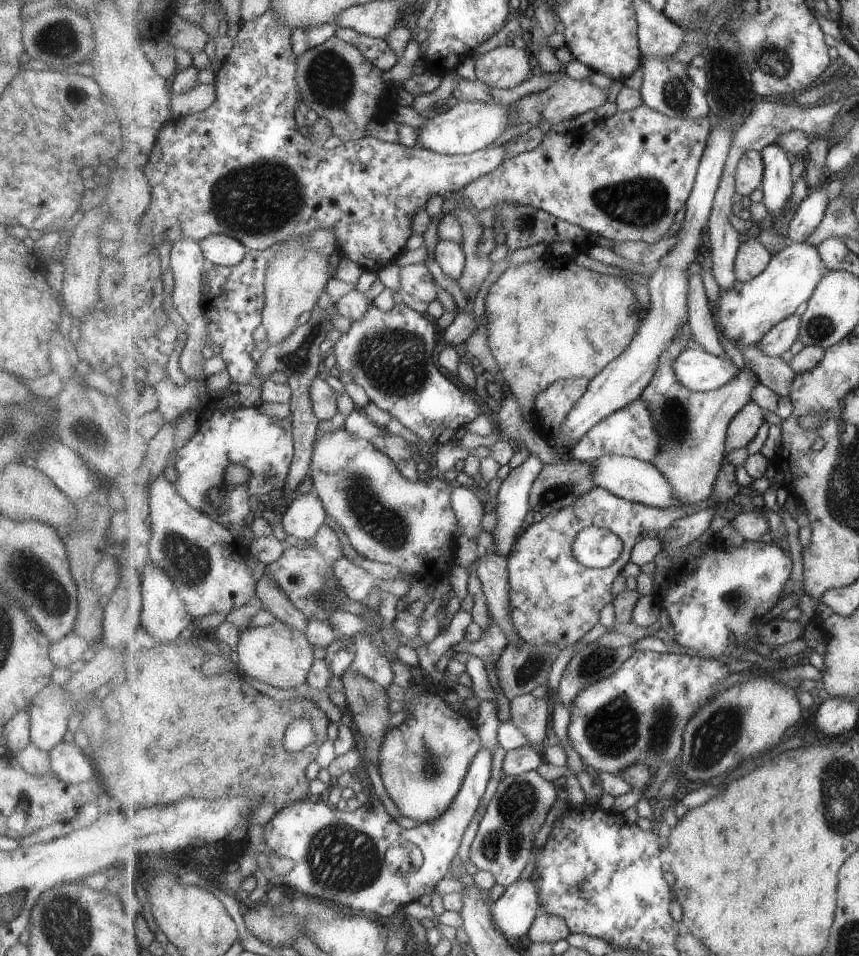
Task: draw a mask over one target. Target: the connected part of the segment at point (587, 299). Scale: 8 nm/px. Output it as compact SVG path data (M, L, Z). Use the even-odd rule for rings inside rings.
M543 255L536 261L508 267L490 286L484 304L490 349L501 367L509 390L526 410L526 419L533 421L532 410L539 393L561 379L593 380L625 352L642 321L637 294L627 282L621 277L600 275L595 270L583 268L571 256Z

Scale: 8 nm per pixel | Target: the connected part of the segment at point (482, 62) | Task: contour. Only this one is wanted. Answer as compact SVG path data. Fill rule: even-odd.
M524 43L496 47L474 61L479 80L494 89L512 89L533 75L531 52Z

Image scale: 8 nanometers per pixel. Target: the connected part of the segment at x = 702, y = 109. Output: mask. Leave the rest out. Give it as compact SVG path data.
M670 57L641 60L643 82L640 88L643 104L671 118L700 119L709 117L711 110L707 93L688 74L688 65Z

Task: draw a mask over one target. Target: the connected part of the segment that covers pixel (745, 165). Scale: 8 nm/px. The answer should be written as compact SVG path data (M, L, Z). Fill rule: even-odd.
M750 150L743 155L736 174L736 192L741 198L748 199L762 186L765 168L761 151Z

